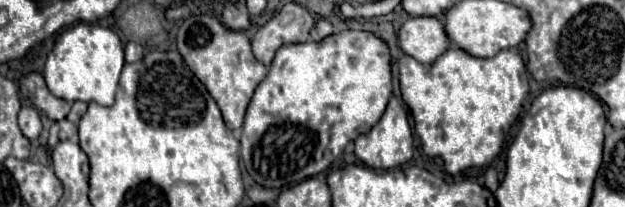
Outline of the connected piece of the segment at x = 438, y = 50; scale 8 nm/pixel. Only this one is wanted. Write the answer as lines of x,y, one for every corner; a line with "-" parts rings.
409,17
399,31
399,47
419,63
431,63
451,45
443,21
437,17

